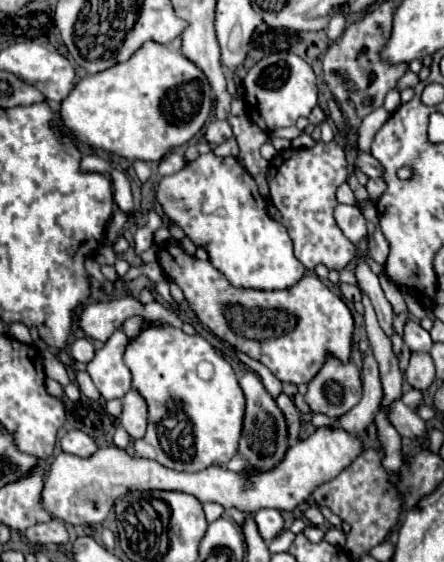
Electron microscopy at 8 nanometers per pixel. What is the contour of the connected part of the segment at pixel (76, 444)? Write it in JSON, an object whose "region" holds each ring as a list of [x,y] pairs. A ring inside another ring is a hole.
{"region":[[[70,430],[70,432],[66,432],[66,436],[62,438],[60,446],[62,446],[64,452],[76,454],[76,456],[82,456],[82,458],[90,456],[90,454],[94,454],[98,450],[96,442],[86,432],[82,432],[82,430]]]}

